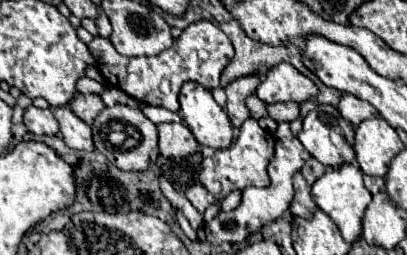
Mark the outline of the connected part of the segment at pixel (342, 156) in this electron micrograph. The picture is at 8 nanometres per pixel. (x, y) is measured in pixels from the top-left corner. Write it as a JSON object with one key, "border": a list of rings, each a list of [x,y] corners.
{"border":[[[311,110],[305,118],[303,118],[303,130],[299,132],[299,142],[305,146],[305,150],[317,158],[321,164],[325,166],[341,166],[345,162],[351,162],[353,158],[353,148],[347,146],[345,150],[343,148],[337,148],[333,142],[331,142],[331,130],[329,126],[319,118],[319,112],[317,110]]]}

